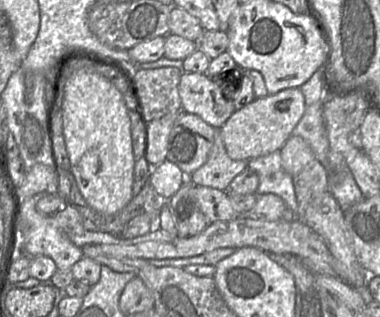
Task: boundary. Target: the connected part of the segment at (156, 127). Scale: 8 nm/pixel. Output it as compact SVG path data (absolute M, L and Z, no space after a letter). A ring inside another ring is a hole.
M182 109L144 123L147 131L145 158L149 164L159 165L166 160L169 134L175 121L183 112L185 111Z

